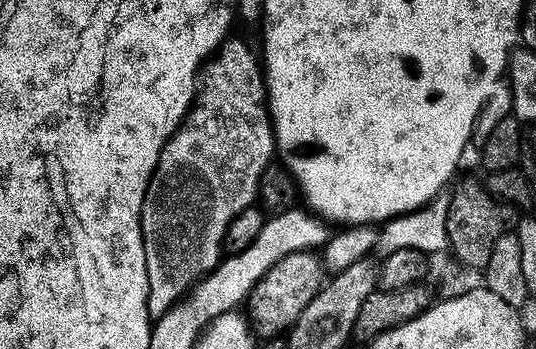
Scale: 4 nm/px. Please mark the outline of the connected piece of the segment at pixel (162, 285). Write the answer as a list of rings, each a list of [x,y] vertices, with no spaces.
[[[227,38],[222,41],[221,48],[210,57],[204,68],[204,79],[196,92],[196,99],[182,121],[182,127],[171,136],[169,142],[162,148],[158,156],[158,165],[154,168],[154,175],[150,178],[150,185],[146,188],[146,197],[142,203],[142,249],[144,262],[148,270],[148,310],[151,317],[157,318],[169,312],[189,293],[204,276],[214,271],[223,259],[223,240],[229,224],[244,209],[251,207],[258,196],[258,184],[262,181],[262,171],[271,167],[276,156],[276,141],[274,139],[274,126],[270,122],[270,109],[266,102],[266,86],[264,72],[260,67],[259,57],[242,40]]]

